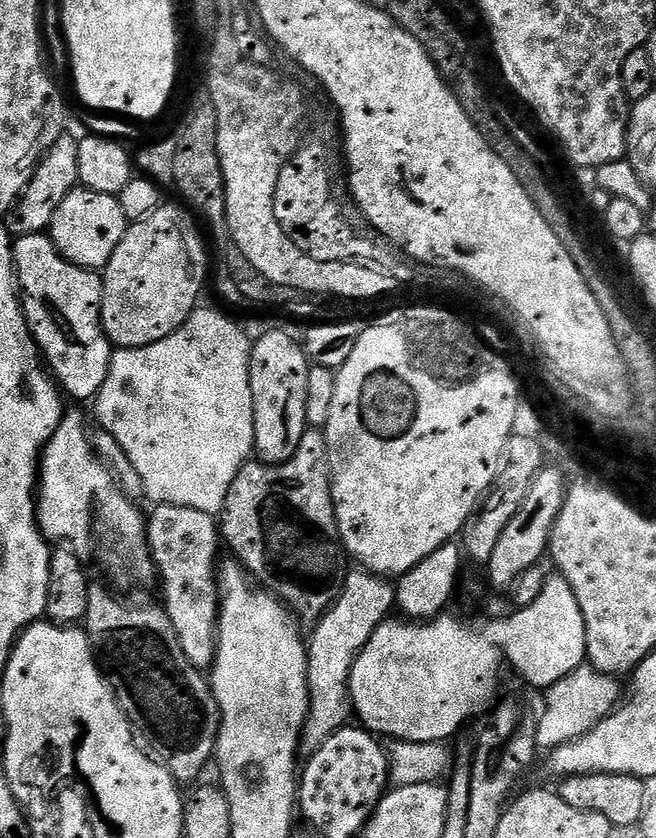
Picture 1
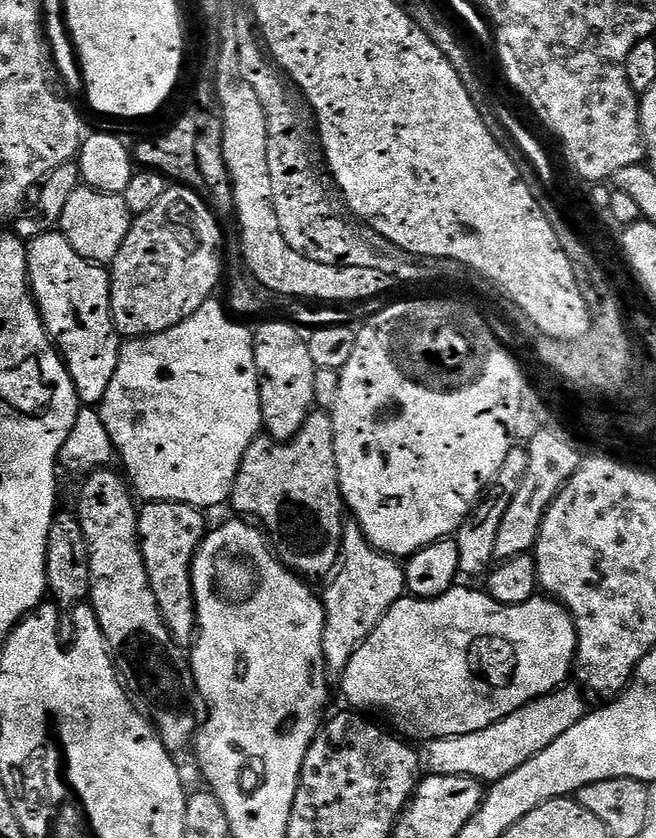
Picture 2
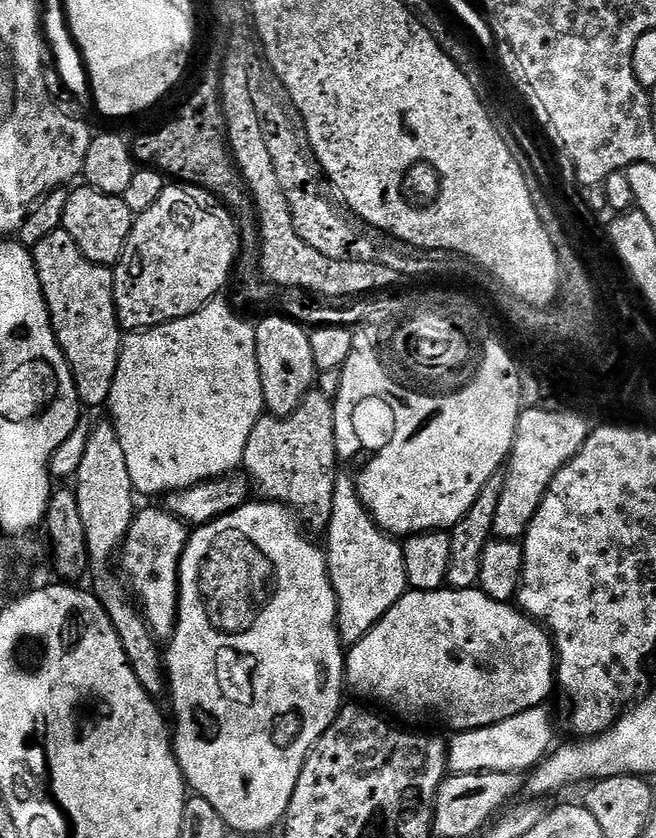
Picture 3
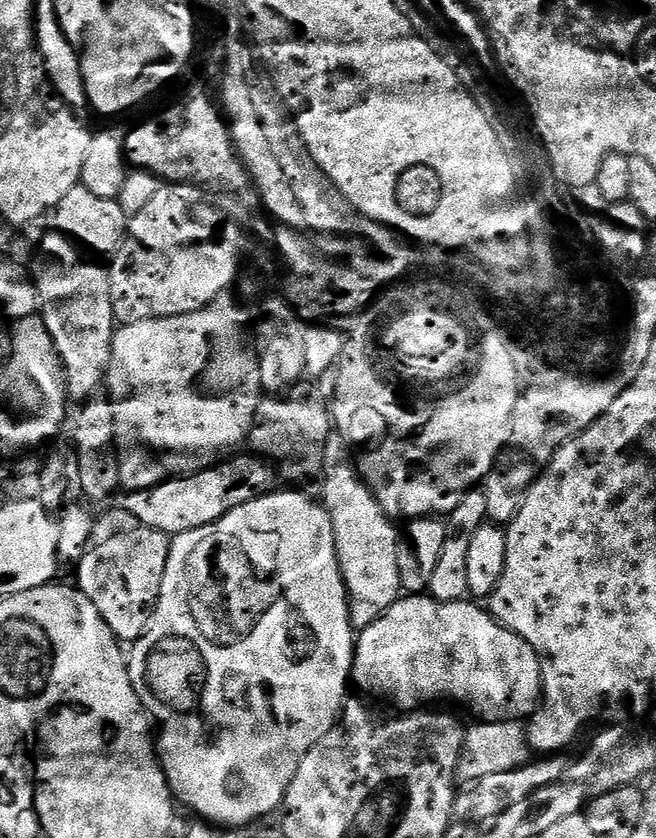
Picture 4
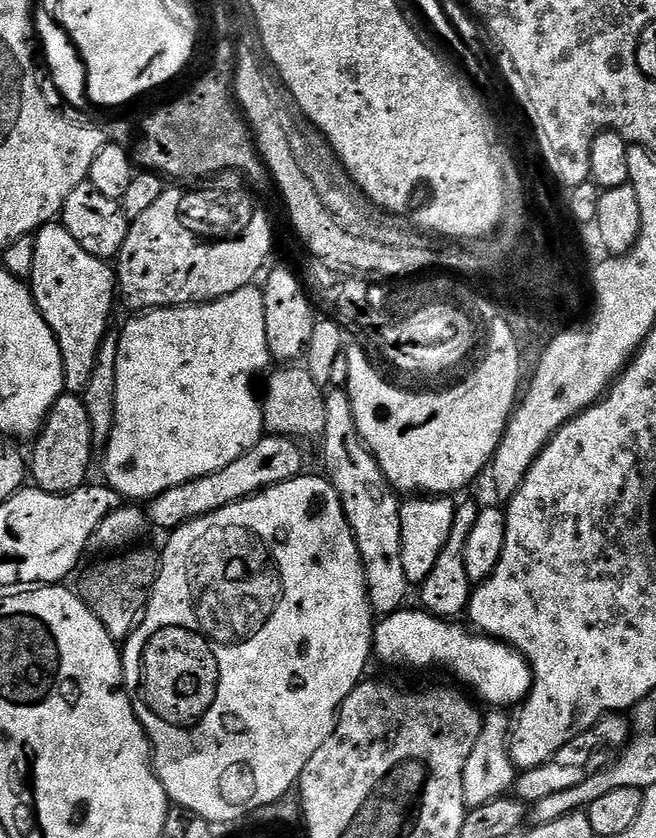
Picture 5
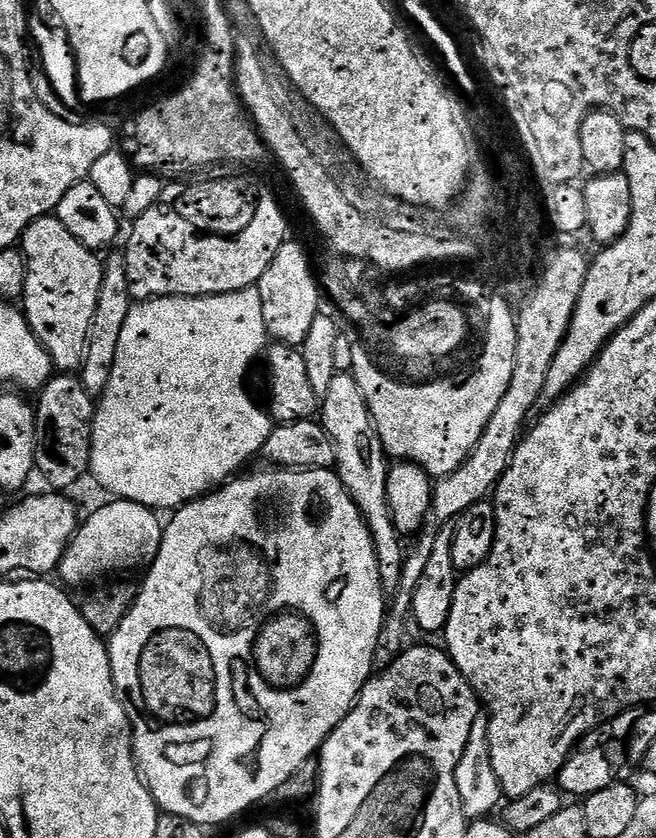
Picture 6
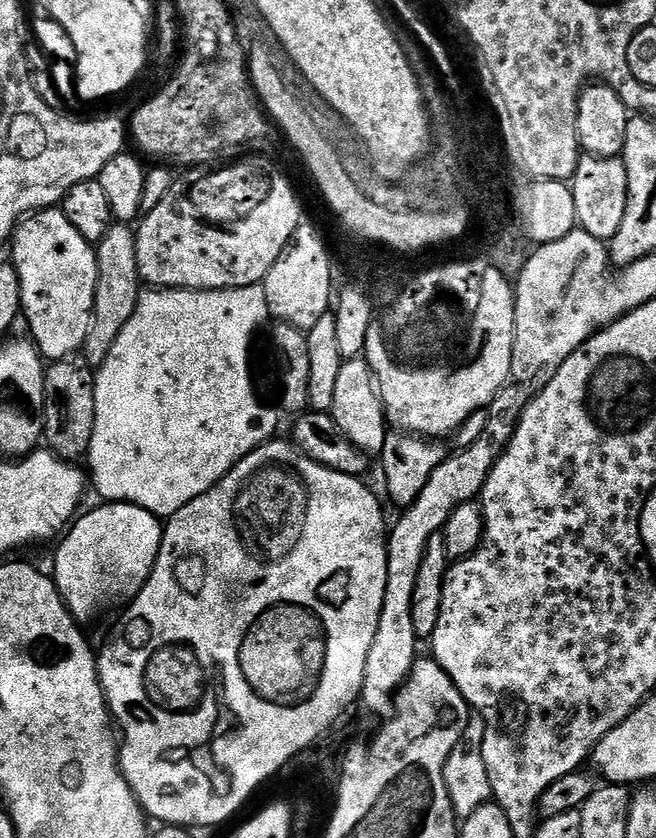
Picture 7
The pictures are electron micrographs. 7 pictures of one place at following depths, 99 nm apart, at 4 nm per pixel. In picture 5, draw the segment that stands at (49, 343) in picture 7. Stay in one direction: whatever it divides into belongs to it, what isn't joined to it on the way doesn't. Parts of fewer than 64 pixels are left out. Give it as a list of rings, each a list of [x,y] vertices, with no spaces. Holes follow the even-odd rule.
[[[63,223],[45,224],[35,233],[34,270],[30,277],[32,296],[44,321],[50,326],[60,347],[64,363],[64,387],[69,393],[83,393],[104,337],[109,335],[108,319],[112,316],[112,303],[118,300],[118,281],[113,265],[86,254]]]

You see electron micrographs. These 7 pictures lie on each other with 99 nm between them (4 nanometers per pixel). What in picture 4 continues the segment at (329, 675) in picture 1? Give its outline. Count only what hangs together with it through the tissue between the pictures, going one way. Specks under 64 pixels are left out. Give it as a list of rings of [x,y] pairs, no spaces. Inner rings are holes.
[[[336,438],[329,440],[327,446],[322,477],[322,503],[334,522],[340,567],[344,569],[350,593],[352,626],[353,629],[363,630],[378,622],[381,614],[397,604],[405,591],[404,572],[400,569],[402,532],[396,529],[399,527],[392,517],[382,510],[378,498],[372,493],[372,487],[360,475],[359,467],[353,461],[352,464],[348,461],[349,449]]]

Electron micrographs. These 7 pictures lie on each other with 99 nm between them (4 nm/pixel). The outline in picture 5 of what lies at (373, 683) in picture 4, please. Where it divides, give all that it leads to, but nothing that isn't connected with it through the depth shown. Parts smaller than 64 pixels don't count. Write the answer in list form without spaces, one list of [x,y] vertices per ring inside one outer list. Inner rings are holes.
[[[401,610],[393,616],[383,617],[375,625],[375,659],[384,664],[401,664],[404,668],[445,668],[465,684],[465,689],[473,688],[486,703],[492,704],[488,706],[500,710],[519,705],[532,691],[532,667],[511,644],[477,634],[463,623],[442,620],[423,610],[408,611]]]

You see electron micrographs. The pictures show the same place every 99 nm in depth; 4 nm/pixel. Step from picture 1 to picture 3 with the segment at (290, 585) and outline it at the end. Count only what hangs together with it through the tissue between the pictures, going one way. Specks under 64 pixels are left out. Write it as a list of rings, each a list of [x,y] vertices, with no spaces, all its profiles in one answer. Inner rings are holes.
[[[313,390],[289,416],[261,415],[246,441],[242,468],[255,495],[261,501],[292,509],[313,533],[323,533],[327,529],[334,510],[334,486],[338,475],[335,409],[333,397]]]

